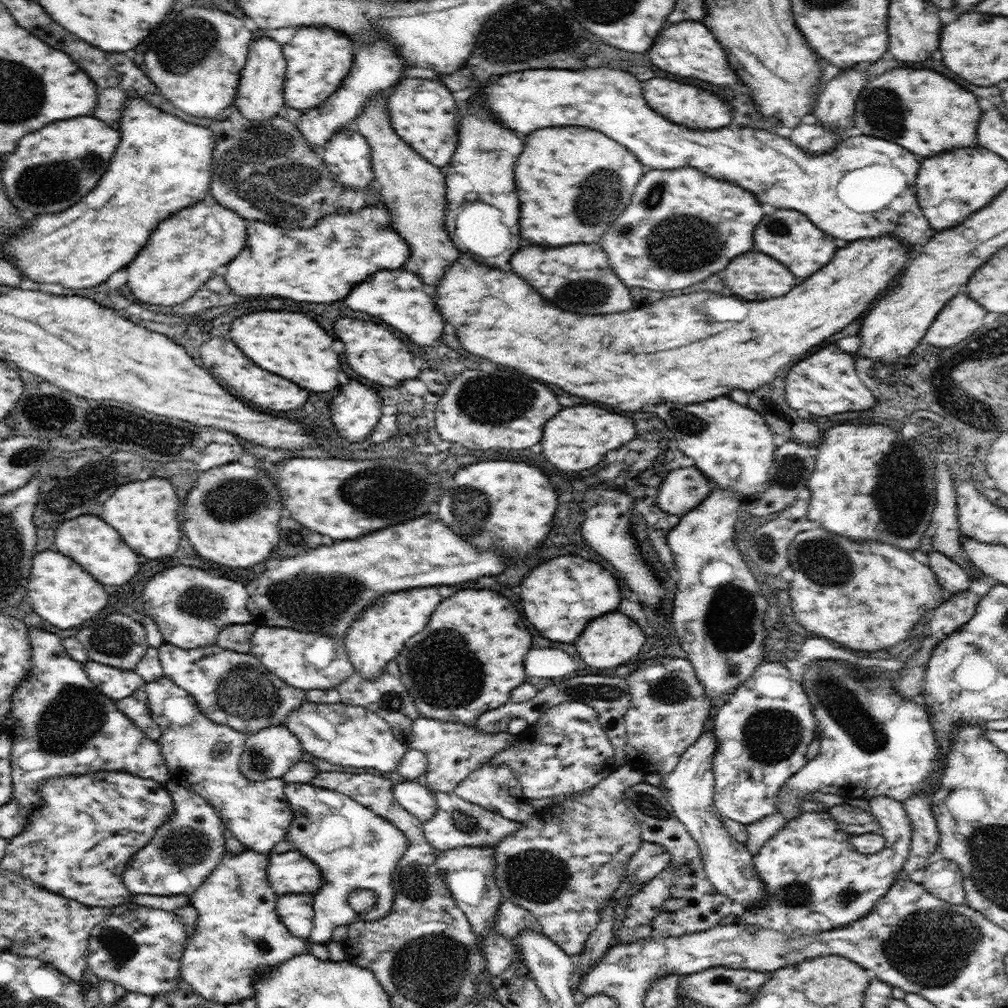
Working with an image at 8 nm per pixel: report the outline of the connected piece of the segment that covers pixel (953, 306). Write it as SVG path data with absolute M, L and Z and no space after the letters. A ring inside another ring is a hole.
M962 290L938 313L926 333L926 340L938 348L950 348L984 324L986 310Z

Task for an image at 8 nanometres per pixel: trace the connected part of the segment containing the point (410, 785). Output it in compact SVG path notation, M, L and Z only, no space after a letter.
M409 780L392 786L394 798L422 823L430 820L437 811L437 800L422 780Z

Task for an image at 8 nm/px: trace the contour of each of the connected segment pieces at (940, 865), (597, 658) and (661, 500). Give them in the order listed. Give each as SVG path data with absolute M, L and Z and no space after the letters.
M937 856L924 868L921 885L950 904L966 904L961 870L958 864L943 856Z
M612 612L612 614L592 620L584 628L582 636L578 636L574 646L578 648L578 654L582 654L582 660L586 664L596 666L596 668L616 668L616 666L624 664L628 658L632 658L634 654L638 654L644 640L646 640L644 632L634 620L630 620L628 616L624 616L620 612Z
M695 465L670 471L658 491L658 506L668 514L682 516L709 495L713 483Z

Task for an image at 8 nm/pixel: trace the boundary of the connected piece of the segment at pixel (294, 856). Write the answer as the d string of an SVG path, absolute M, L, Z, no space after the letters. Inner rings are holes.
M299 850L268 854L267 877L277 895L286 893L313 895L323 881L319 868Z

